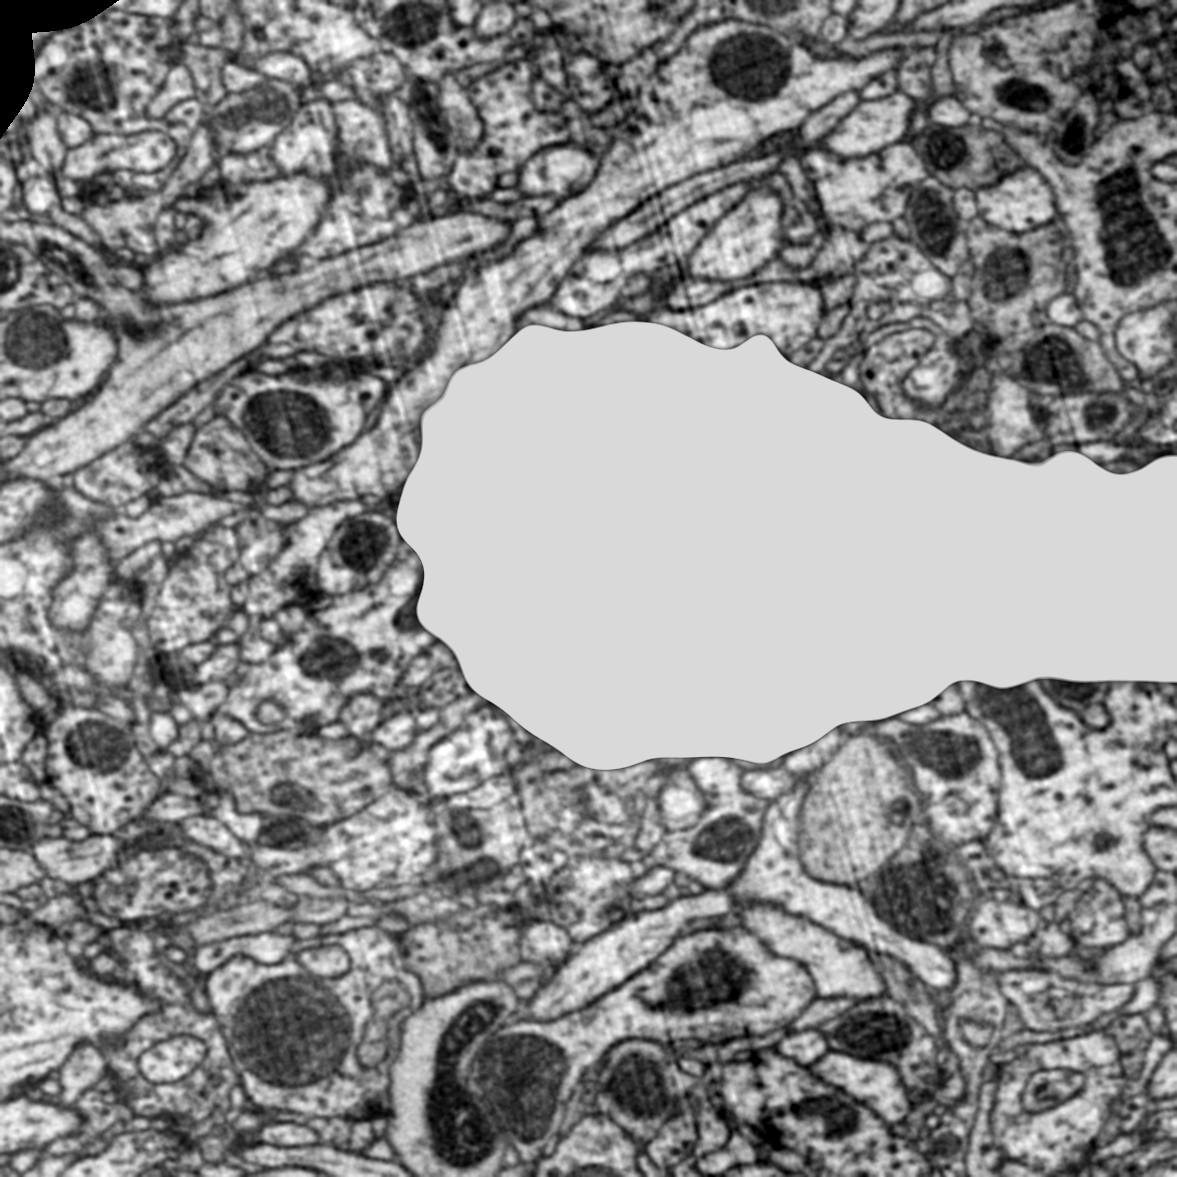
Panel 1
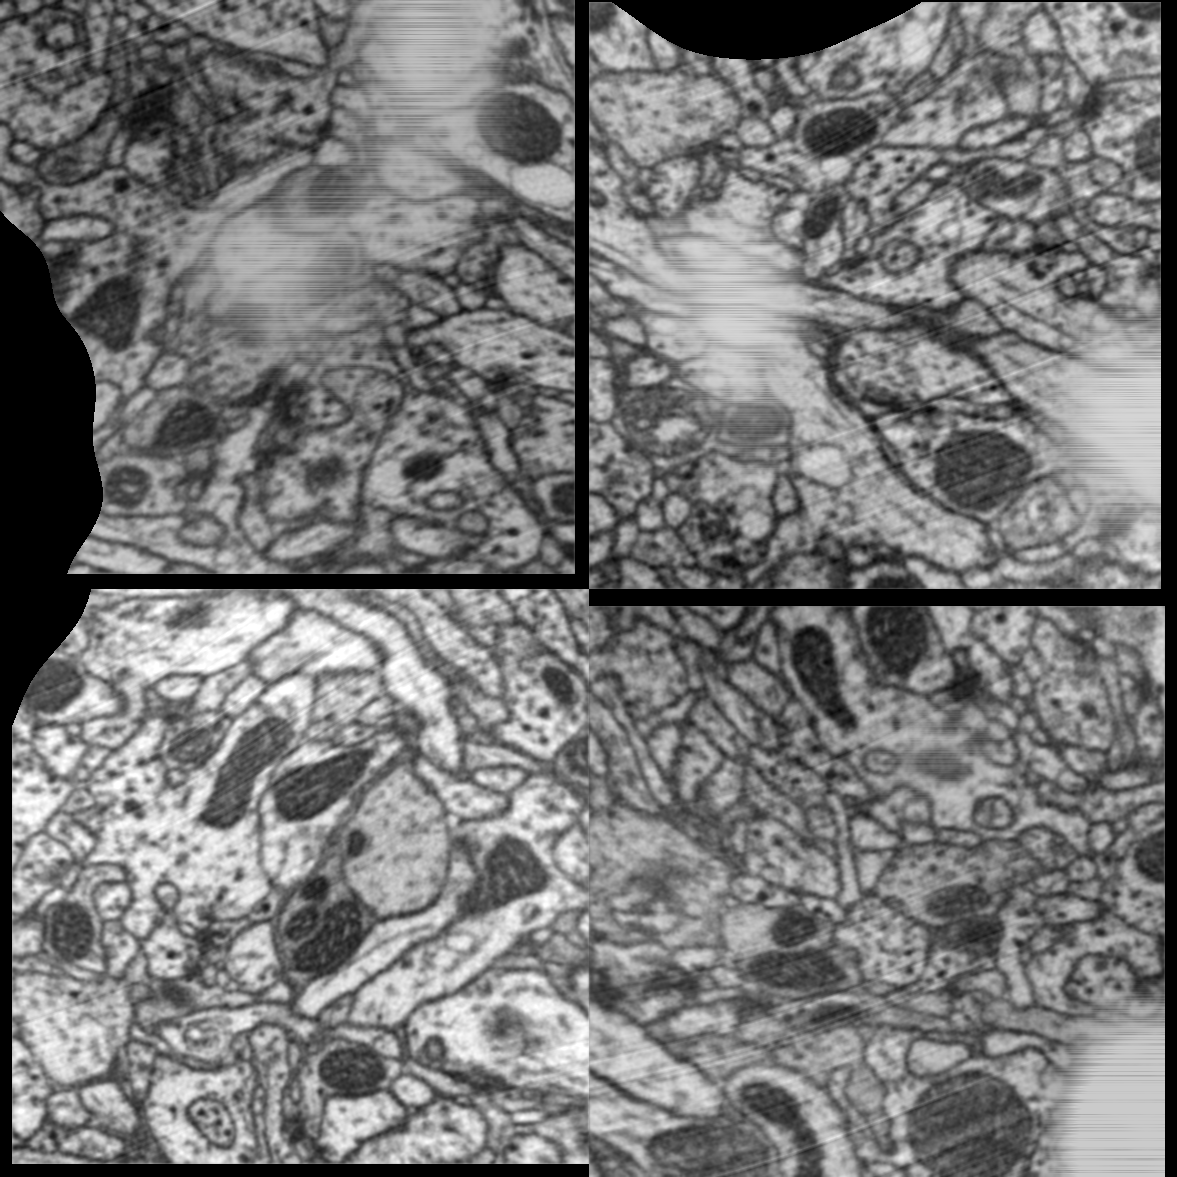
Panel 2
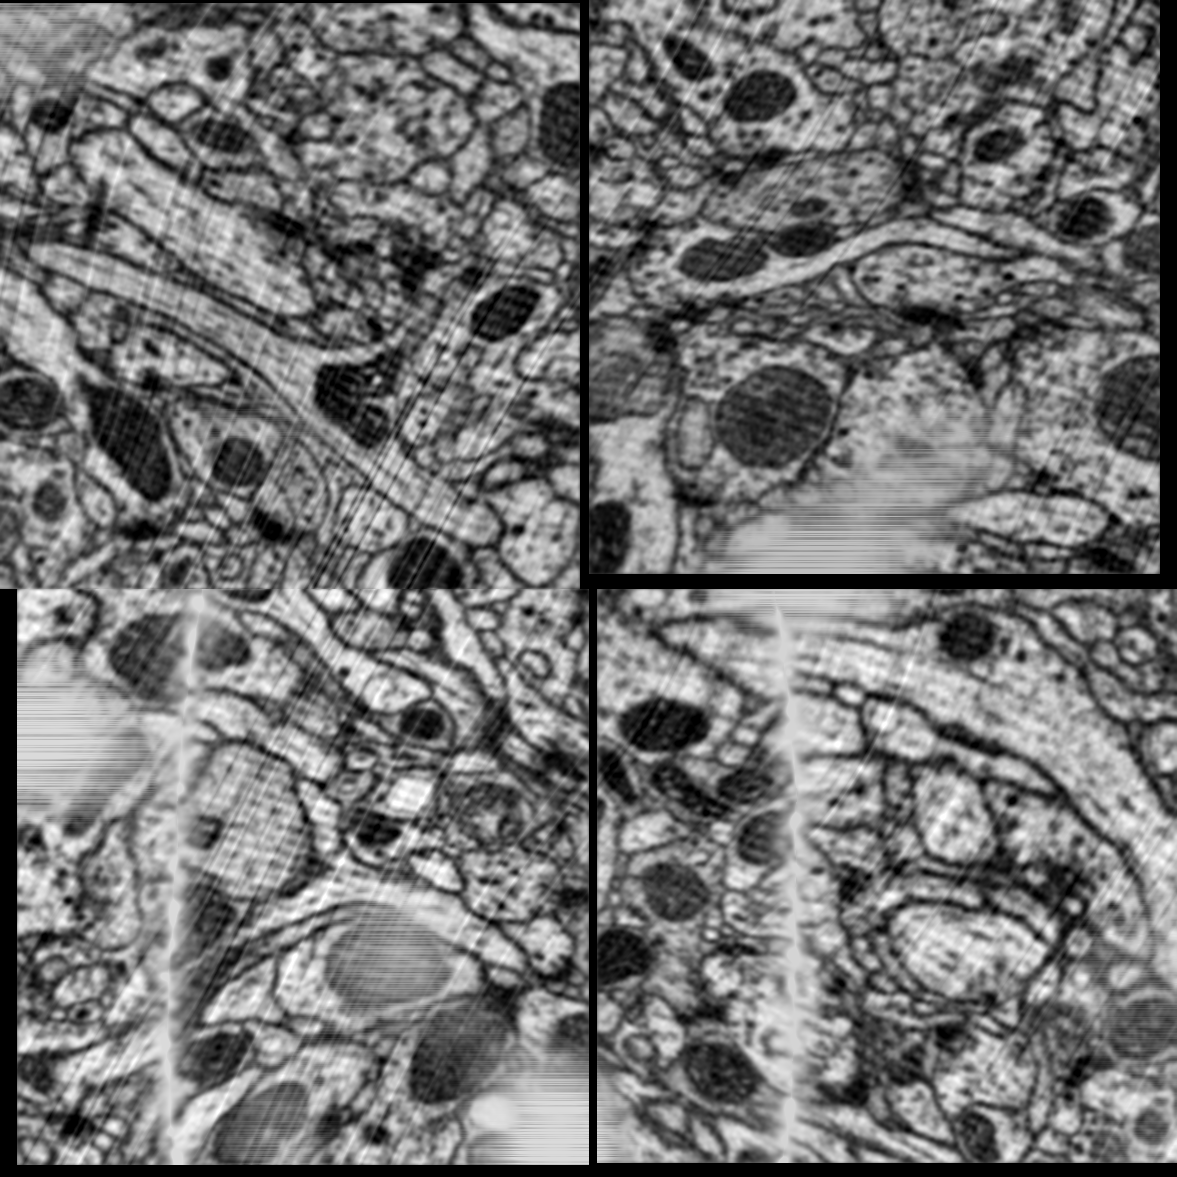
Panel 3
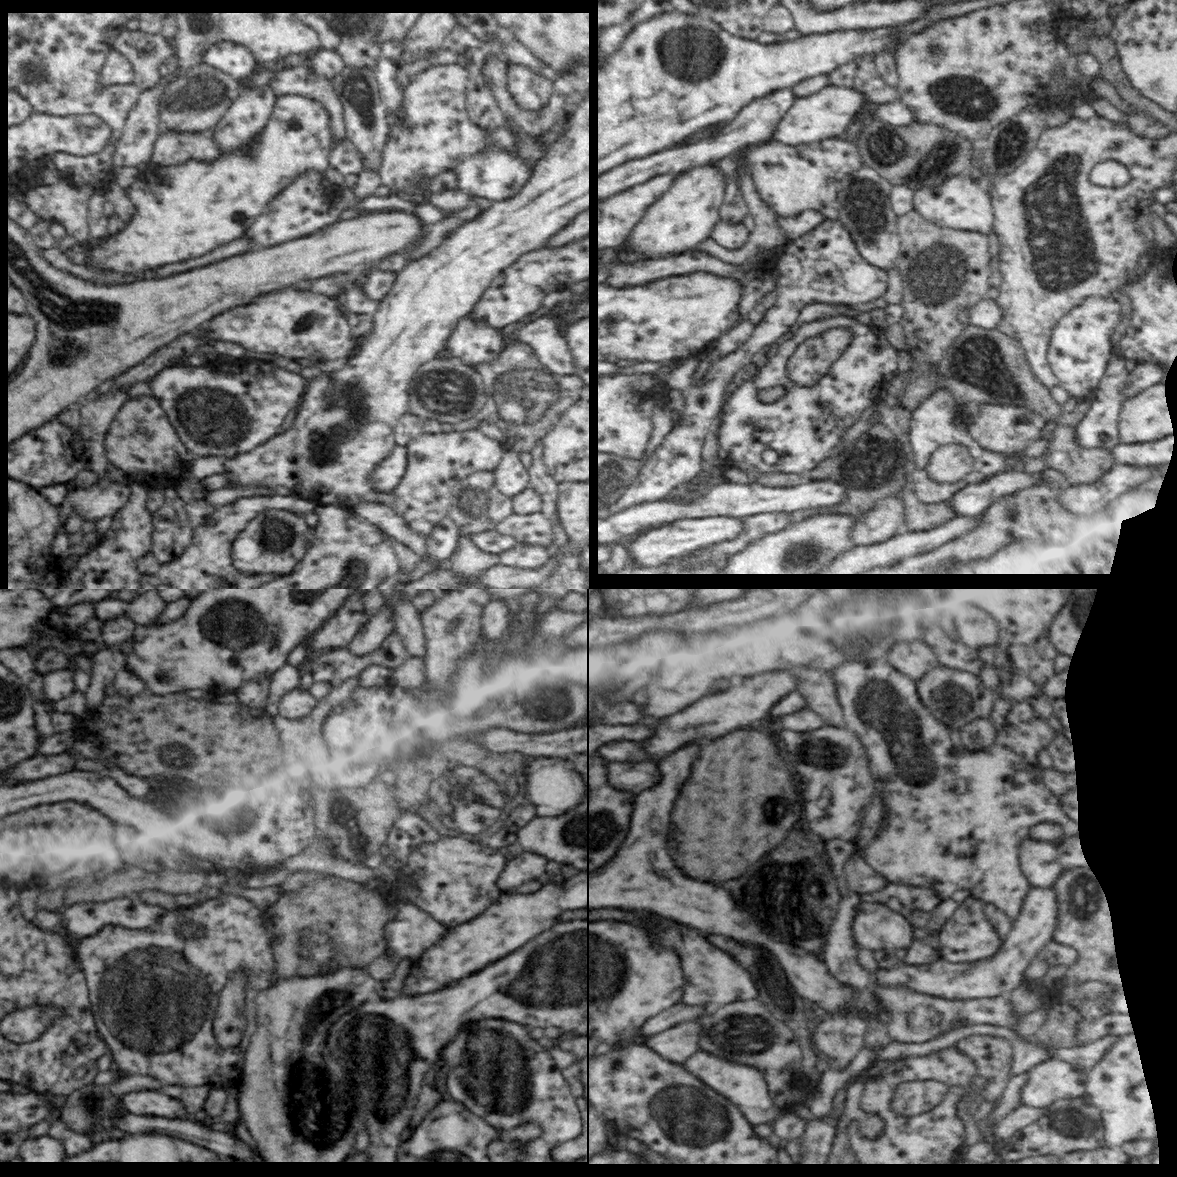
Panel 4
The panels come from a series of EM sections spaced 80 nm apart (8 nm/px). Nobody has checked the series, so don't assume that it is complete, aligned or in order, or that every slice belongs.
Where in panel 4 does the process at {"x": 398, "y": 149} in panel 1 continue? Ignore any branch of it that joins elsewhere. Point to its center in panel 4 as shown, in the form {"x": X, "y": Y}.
{"x": 296, "y": 81}

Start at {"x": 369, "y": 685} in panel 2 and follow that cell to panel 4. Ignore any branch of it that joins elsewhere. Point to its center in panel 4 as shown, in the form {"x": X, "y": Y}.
{"x": 819, "y": 688}

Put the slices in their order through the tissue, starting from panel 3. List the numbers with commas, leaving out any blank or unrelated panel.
3, 4, 1, 2

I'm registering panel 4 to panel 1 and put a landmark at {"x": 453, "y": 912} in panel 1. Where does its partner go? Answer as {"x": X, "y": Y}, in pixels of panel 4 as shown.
{"x": 321, "y": 890}

